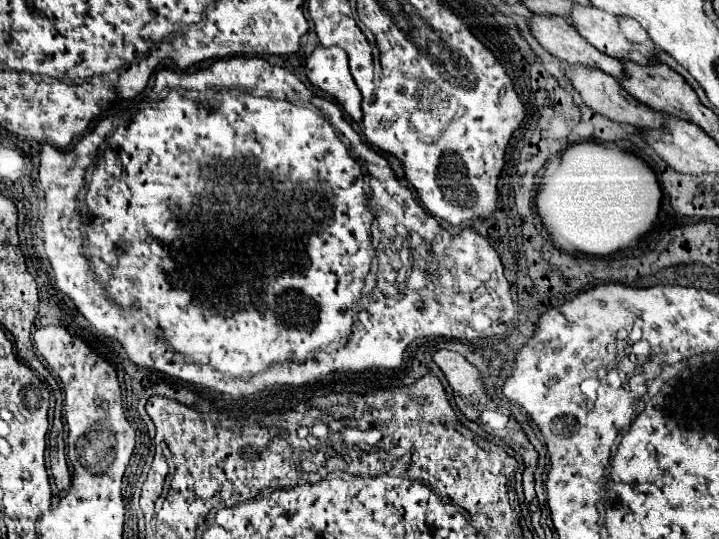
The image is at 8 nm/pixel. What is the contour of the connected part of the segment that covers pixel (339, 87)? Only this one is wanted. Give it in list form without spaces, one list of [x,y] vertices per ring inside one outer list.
[[[318,45],[306,61],[306,75],[314,87],[336,97],[352,121],[362,121],[362,93],[350,75],[348,57],[340,47],[326,49]]]

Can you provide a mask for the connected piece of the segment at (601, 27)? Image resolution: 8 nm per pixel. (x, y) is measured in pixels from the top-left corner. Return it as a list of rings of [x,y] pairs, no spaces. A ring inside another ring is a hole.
[[[574,3],[570,19],[572,19],[572,25],[578,29],[578,33],[584,39],[588,39],[596,49],[604,51],[606,55],[612,55],[616,59],[624,57],[626,61],[632,61],[638,65],[648,65],[652,61],[656,61],[656,47],[654,47],[652,39],[636,21],[632,21],[628,17],[614,17],[610,13],[604,13],[602,9]]]

